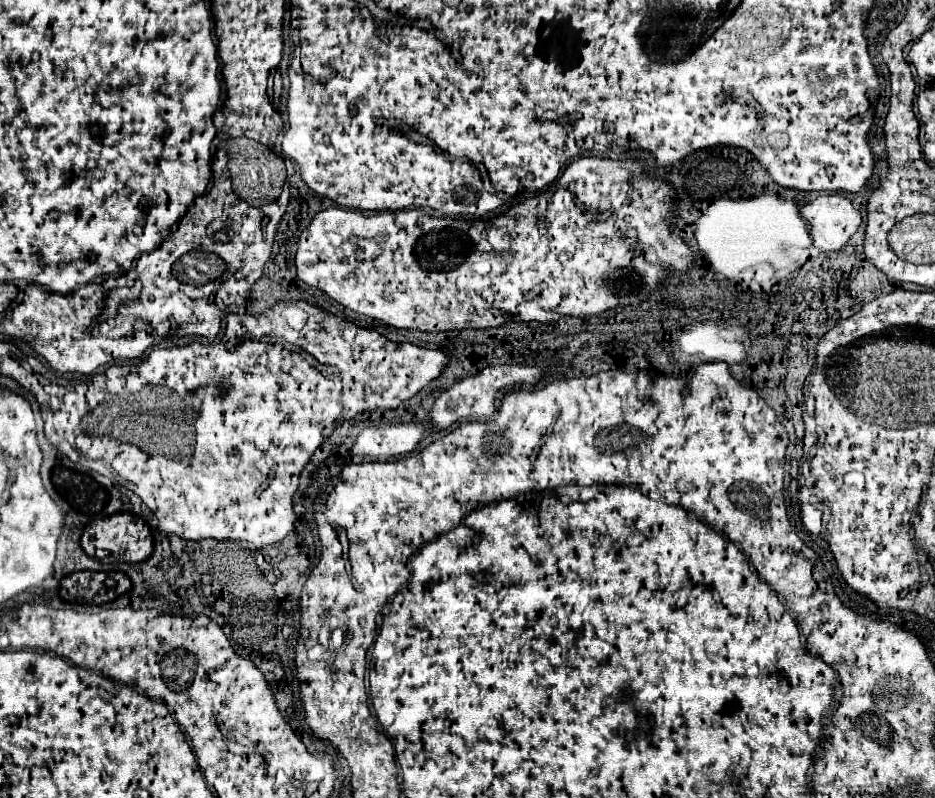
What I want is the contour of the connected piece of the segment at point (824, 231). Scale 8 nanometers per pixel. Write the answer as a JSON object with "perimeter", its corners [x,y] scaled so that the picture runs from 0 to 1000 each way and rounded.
{"perimeter":[[[897,242],[874,247],[857,262],[857,269],[867,279],[872,310],[878,315],[897,315],[921,282],[919,264]]]}

